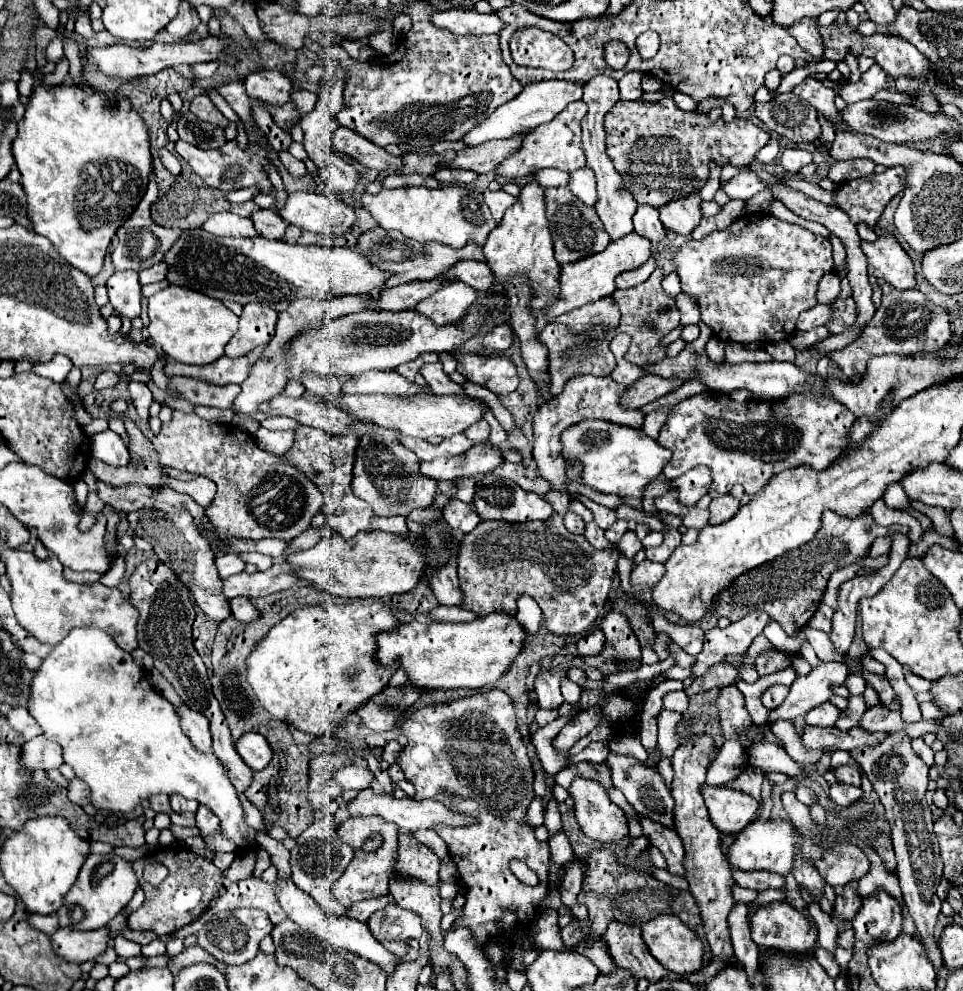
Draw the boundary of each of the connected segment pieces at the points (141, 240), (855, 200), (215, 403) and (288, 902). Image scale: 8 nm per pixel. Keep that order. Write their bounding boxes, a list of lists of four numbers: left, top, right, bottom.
[[112,175,181,271],[834,167,906,225],[168,377,240,411],[276,879,398,975]]

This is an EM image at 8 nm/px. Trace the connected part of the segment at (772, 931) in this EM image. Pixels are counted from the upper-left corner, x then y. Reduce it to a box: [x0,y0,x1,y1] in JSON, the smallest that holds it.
[752,901,818,951]

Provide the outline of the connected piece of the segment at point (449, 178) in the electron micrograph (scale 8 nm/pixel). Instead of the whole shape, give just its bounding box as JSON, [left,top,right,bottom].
[434,167,478,183]

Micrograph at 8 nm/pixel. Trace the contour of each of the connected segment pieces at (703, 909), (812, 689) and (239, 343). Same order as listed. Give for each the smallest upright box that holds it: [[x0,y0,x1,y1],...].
[[672,735,736,957],[768,662,848,723],[226,303,278,357]]

